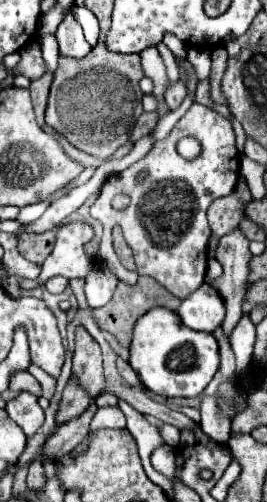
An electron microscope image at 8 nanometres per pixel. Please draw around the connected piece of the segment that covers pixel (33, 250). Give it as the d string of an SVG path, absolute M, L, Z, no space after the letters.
M46 232L46 234L40 234L40 236L38 236L38 242L40 242L40 244L32 244L32 236L30 236L30 234L20 234L20 236L18 236L18 252L20 252L26 260L30 260L30 262L36 262L36 264L44 262L46 256L52 252L50 240L48 240L46 244L42 244L44 238L48 238L48 236L50 236L48 232Z

